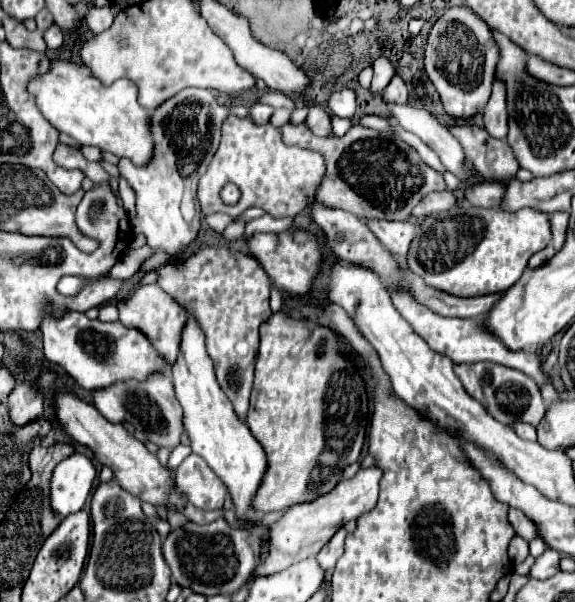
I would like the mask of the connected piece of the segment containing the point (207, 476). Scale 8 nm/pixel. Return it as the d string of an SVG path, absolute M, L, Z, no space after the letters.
M190 454L176 468L176 490L202 510L220 510L226 498L222 480L196 454Z

